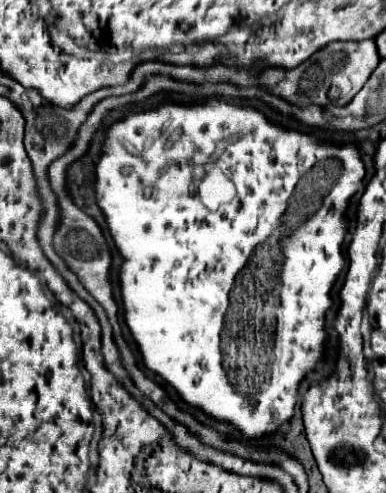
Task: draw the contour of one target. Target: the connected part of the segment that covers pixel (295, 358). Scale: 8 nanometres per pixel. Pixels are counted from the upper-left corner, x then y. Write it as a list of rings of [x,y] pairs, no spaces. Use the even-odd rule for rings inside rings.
[[[208,100],[208,104],[186,108],[182,104],[164,102],[156,110],[128,114],[122,122],[116,122],[108,130],[104,154],[96,168],[95,197],[106,216],[116,248],[124,256],[124,264],[118,270],[118,285],[122,286],[124,300],[124,318],[134,340],[140,346],[146,368],[158,372],[170,386],[174,386],[186,404],[202,408],[212,418],[236,424],[242,430],[244,438],[264,436],[278,430],[280,424],[288,422],[294,414],[296,390],[300,380],[308,372],[316,370],[324,356],[324,314],[332,306],[328,290],[346,265],[342,248],[348,232],[346,208],[348,200],[358,192],[358,186],[362,184],[362,170],[364,164],[360,160],[358,148],[352,144],[334,146],[328,142],[318,142],[314,136],[270,124],[254,108],[232,106],[220,100]],[[122,142],[128,142],[132,146],[132,152],[126,150]],[[219,142],[223,142],[225,147],[220,154],[222,170],[236,184],[236,196],[216,212],[210,212],[200,202],[194,190],[196,178],[190,178],[190,172],[194,172],[194,168],[208,171],[218,162],[214,160],[214,153]],[[328,158],[338,160],[342,172],[330,194],[324,198],[320,210],[312,218],[308,218],[308,222],[304,222],[304,226],[300,226],[300,230],[296,230],[296,234],[292,234],[288,242],[284,242],[284,270],[280,278],[282,284],[276,286],[274,294],[268,294],[268,290],[262,286],[234,286],[234,278],[244,266],[248,266],[252,250],[260,246],[264,238],[280,234],[280,230],[276,230],[276,222],[280,222],[280,214],[284,214],[284,206],[288,206],[288,198],[292,196],[296,182],[302,178],[302,174],[308,172],[308,168]],[[226,310],[230,320],[238,320],[238,326],[232,326],[228,320],[224,322]],[[244,326],[254,328],[248,330]]]

